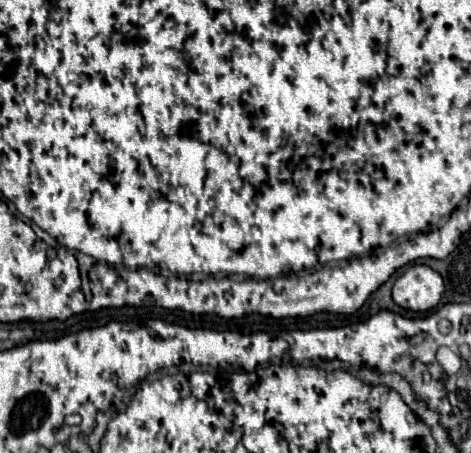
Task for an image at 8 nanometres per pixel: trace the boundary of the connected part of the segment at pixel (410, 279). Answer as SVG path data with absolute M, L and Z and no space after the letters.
M414 264L394 282L392 298L402 308L426 312L440 302L442 292L442 276L426 264Z

